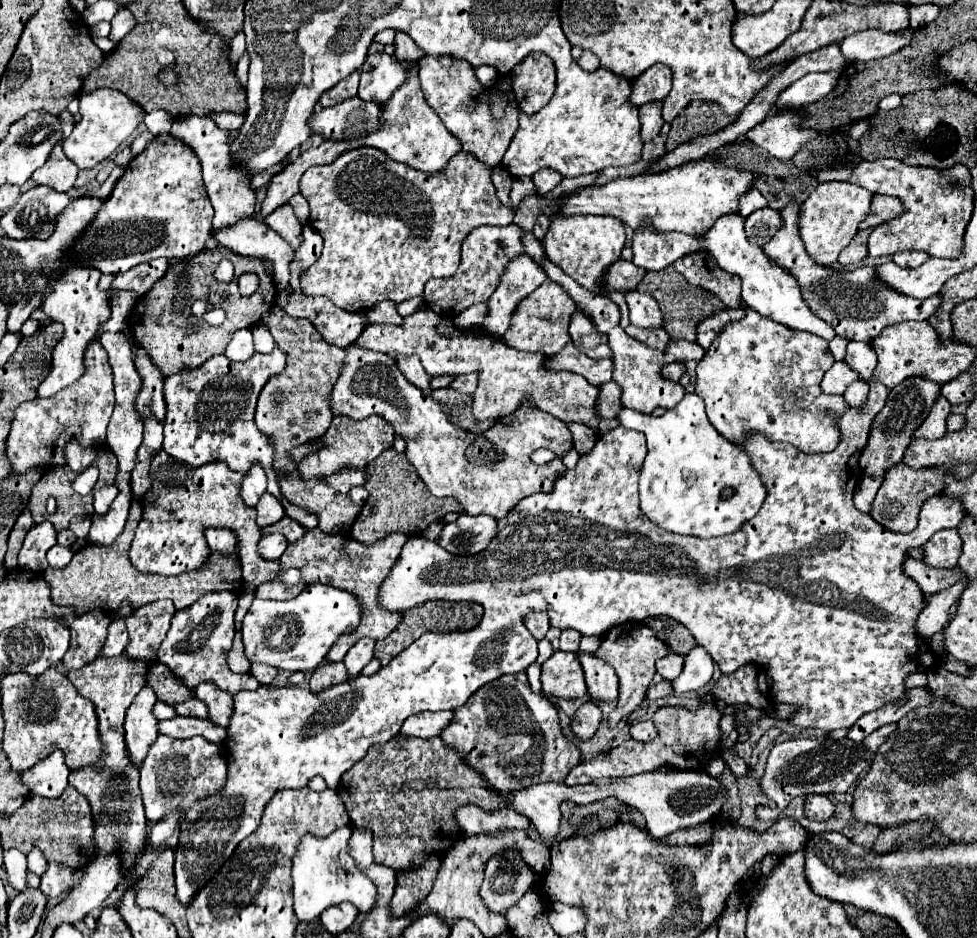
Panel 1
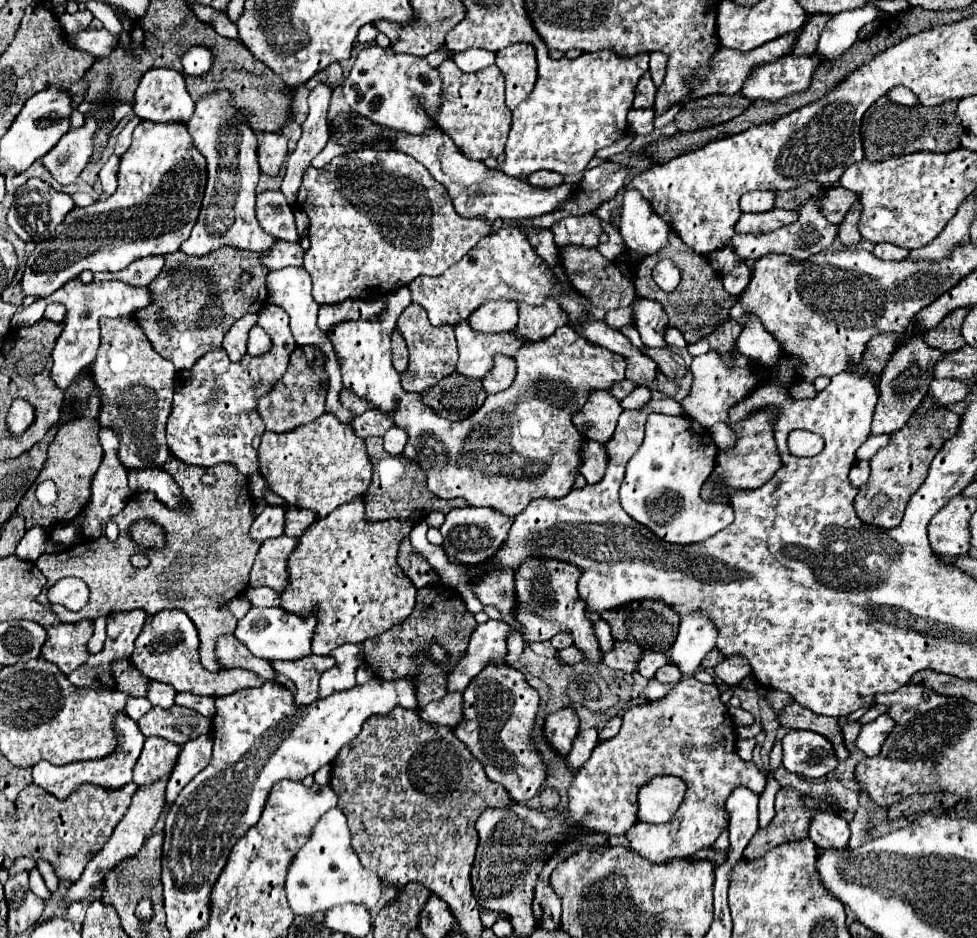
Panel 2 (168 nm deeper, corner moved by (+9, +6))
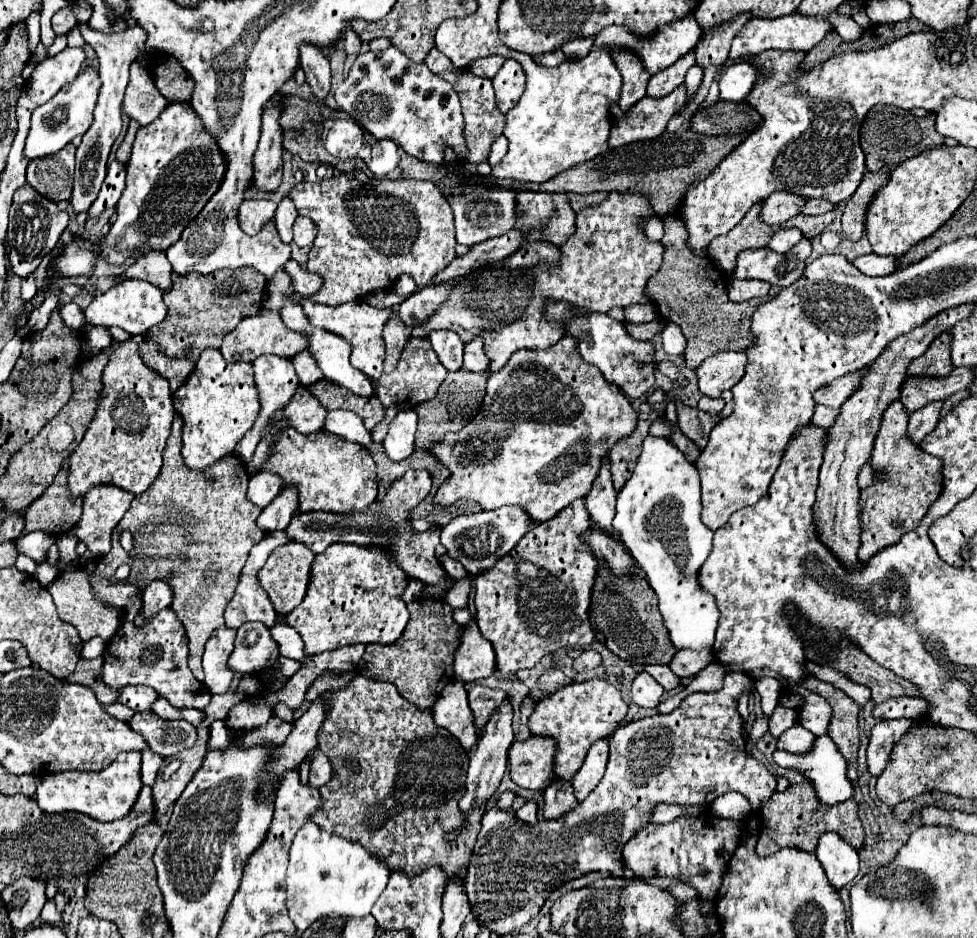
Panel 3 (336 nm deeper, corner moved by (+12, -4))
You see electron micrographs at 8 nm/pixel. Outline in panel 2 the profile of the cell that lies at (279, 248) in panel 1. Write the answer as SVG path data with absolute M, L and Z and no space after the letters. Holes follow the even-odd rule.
M277 241L269 253L261 255L261 263L267 269L283 269L283 267L303 267L303 249L299 243Z

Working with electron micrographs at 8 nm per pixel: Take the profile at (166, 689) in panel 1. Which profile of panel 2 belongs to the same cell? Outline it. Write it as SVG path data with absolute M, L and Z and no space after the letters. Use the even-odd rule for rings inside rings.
M121 659L121 661L113 661L113 679L117 681L115 689L131 695L131 697L145 697L147 693L147 685L151 683L149 679L145 679L129 659Z

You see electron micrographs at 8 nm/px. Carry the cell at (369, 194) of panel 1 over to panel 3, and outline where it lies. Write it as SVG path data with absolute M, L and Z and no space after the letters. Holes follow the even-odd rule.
M354 169L316 183L302 181L288 193L300 215L310 217L318 235L308 253L308 271L324 279L318 293L310 297L314 303L342 305L360 301L378 289L390 289L400 275L410 275L418 287L426 287L456 259L456 235L452 209L440 189L430 181L414 179L376 179Z

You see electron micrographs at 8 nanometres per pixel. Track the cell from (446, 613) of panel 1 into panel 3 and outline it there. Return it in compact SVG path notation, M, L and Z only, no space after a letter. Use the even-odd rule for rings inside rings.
M422 597L408 605L410 621L406 631L392 645L366 645L366 651L356 667L356 673L374 679L394 683L398 693L414 703L418 709L432 709L442 689L454 681L454 651L460 645L462 625L452 619L452 607L444 599Z

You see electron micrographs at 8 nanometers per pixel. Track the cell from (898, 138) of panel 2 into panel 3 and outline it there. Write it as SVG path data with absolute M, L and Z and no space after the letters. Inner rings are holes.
M876 105L864 119L860 127L860 143L862 151L866 155L866 167L868 171L880 171L882 167L896 167L902 161L916 157L922 151L930 151L934 147L944 145L944 137L936 131L936 117L934 113L928 113L926 117L914 117L908 111L902 111L900 107L884 107Z

